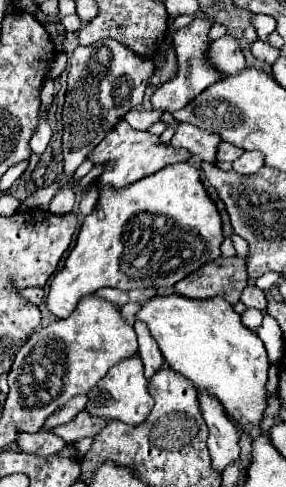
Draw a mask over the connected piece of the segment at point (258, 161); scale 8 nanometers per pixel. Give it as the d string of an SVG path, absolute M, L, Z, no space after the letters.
M254 150L254 152L244 152L244 154L234 162L234 170L236 170L238 174L254 174L254 172L258 172L262 166L264 166L264 158L262 158L262 154L258 154L256 150Z

